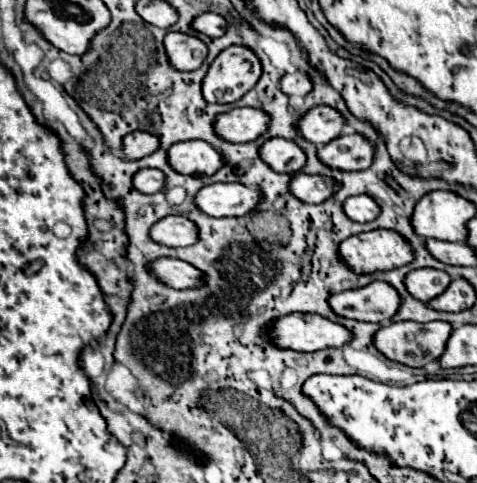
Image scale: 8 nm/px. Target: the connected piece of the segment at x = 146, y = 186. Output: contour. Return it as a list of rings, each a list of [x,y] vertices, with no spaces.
[[[144,168],[144,170],[138,170],[134,176],[132,176],[132,186],[142,192],[142,194],[154,194],[154,192],[160,192],[164,188],[164,174],[160,170],[154,170],[154,168]]]

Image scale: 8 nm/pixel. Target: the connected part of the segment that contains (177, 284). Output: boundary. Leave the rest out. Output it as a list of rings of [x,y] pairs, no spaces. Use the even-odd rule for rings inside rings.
[[[158,258],[150,262],[150,272],[170,288],[194,288],[202,284],[202,272],[178,258]]]

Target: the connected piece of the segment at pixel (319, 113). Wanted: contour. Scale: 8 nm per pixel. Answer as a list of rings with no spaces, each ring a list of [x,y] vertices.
[[[314,106],[296,122],[296,130],[316,146],[324,146],[332,138],[338,138],[342,128],[344,118],[330,106]]]

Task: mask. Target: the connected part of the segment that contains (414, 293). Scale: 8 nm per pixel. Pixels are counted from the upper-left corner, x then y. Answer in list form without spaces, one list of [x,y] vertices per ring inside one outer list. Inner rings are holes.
[[[420,268],[420,270],[412,270],[404,278],[404,284],[412,298],[416,298],[420,302],[430,302],[432,298],[436,298],[438,294],[442,294],[448,288],[450,276],[442,270]]]

